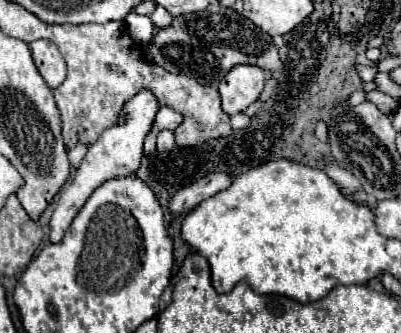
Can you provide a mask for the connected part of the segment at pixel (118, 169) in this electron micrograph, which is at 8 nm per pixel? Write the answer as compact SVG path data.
M140 90L140 94L136 94L130 102L126 102L124 120L120 124L104 130L104 134L88 148L88 152L80 164L80 170L76 170L76 174L74 174L74 180L70 182L70 186L66 186L60 192L58 206L56 206L52 220L50 220L50 242L62 240L64 232L70 228L78 210L86 204L90 194L100 184L104 184L106 180L112 180L114 176L132 176L138 170L140 160L142 160L142 144L154 124L158 108L160 106L158 106L158 100L154 98L154 94L150 94L148 90Z

